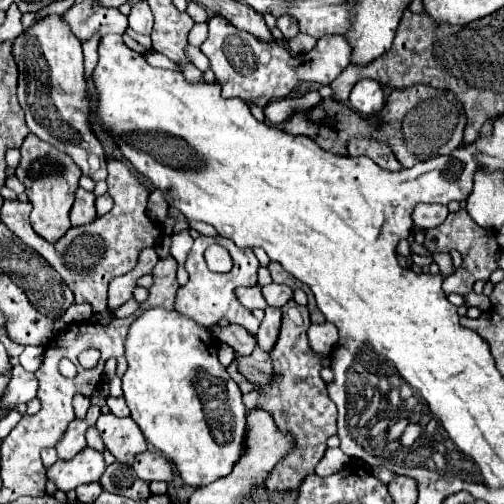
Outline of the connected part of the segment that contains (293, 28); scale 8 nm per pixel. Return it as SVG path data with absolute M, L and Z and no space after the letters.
M281 15L281 17L277 19L277 27L281 29L281 33L283 33L285 39L291 39L291 37L295 37L295 35L299 33L297 19L291 17L291 15Z

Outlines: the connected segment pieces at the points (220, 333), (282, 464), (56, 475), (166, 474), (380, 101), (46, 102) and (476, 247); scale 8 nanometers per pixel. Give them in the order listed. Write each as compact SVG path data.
M227 325L227 327L211 327L209 333L213 333L221 343L227 343L233 347L239 355L251 355L255 347L255 337L249 335L243 327L239 325Z
M293 301L281 307L281 313L283 313L281 333L269 353L273 363L273 377L269 385L259 387L257 409L267 411L273 417L277 429L281 433L289 433L295 439L295 447L273 467L271 475L267 475L265 489L269 491L297 489L303 477L313 473L315 465L323 459L327 451L327 439L337 433L337 407L329 399L327 385L319 375L323 369L325 355L315 353L307 341L309 329L307 307L299 307Z
M85 447L69 461L57 461L49 471L47 477L57 485L61 491L71 491L79 485L99 481L105 471L103 455L91 447Z
M145 451L141 455L137 455L135 463L133 463L135 473L143 479L143 481L165 481L171 483L173 481L173 465L169 459L165 459L161 453L157 451Z
M361 79L353 87L349 101L351 101L351 109L363 117L375 117L385 107L385 95L381 91L381 85L373 79Z
M47 15L17 35L13 41L13 57L19 69L17 97L25 111L27 127L31 133L51 143L59 151L71 155L81 167L83 175L89 175L89 155L97 155L101 169L97 169L91 177L95 181L105 179L105 153L89 125L89 101L87 83L83 79L81 41L71 33L63 17Z
M459 209L457 213L449 213L447 219L439 227L427 229L423 245L429 253L437 253L437 251L459 251L461 253L463 263L461 263L459 271L443 281L443 291L445 293L459 293L459 295L469 293L473 289L475 281L487 281L489 275L497 269L497 257L501 253L501 247L495 239L495 231L479 227L467 215L465 209Z

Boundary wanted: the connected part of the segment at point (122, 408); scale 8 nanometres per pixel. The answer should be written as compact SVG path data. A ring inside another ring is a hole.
M107 397L107 405L109 405L111 413L117 415L117 417L125 417L125 415L129 415L129 407L127 407L127 403L125 403L123 397L119 397L119 399Z

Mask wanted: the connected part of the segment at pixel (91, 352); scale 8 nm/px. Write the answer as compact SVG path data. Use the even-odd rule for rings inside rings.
M87 349L79 355L79 363L83 369L93 369L99 363L99 357L101 357L101 353L97 349Z

